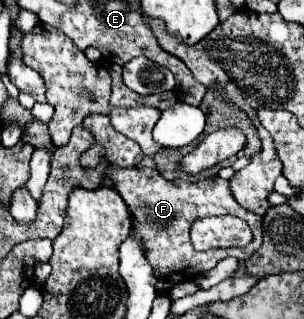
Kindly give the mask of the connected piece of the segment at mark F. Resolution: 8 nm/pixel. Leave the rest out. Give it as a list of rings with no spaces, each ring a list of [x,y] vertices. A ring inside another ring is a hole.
[[[134,167],[134,169],[112,169],[110,179],[114,181],[118,193],[122,195],[122,199],[126,201],[126,205],[130,207],[130,211],[134,215],[134,227],[142,235],[142,243],[146,247],[146,257],[148,257],[150,265],[154,267],[154,275],[158,277],[156,287],[158,287],[160,295],[168,293],[176,283],[194,279],[202,271],[216,267],[218,261],[222,261],[230,255],[240,261],[246,261],[262,243],[262,217],[256,213],[250,213],[242,205],[238,205],[228,187],[228,181],[218,175],[204,179],[204,181],[196,181],[196,183],[190,183],[184,179],[168,181],[158,173],[158,169]],[[210,215],[236,215],[236,217],[244,219],[250,225],[254,239],[246,247],[210,249],[204,253],[194,251],[194,247],[190,243],[190,227],[196,219],[210,217]]]

